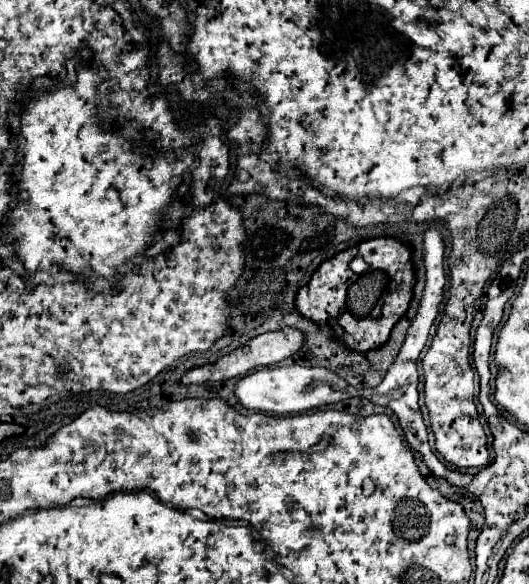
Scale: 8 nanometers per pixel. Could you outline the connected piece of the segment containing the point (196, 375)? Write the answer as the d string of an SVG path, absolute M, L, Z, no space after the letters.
M282 328L282 330L276 330L276 332L266 332L266 334L260 334L252 340L248 340L244 346L236 348L234 352L218 358L216 362L212 364L204 364L204 366L198 366L198 368L192 368L188 370L180 384L202 384L202 382L216 382L216 380L228 380L228 378L236 378L236 376L244 376L248 370L256 368L256 366L268 366L268 364L276 364L288 356L292 356L294 352L300 350L304 342L304 336L302 332L298 332L296 328Z

